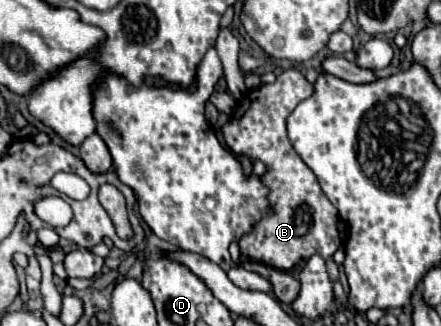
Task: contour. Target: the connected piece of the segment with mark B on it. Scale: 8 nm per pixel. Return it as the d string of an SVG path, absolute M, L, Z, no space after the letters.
M298 69L282 71L274 83L246 91L230 123L222 127L222 135L234 155L244 155L252 163L262 161L266 165L260 179L268 187L272 215L264 215L252 231L240 239L240 253L282 271L288 271L300 259L318 253L326 259L330 279L338 281L338 265L332 261L332 253L340 245L338 211L322 193L316 175L304 165L286 135L286 117L300 101L312 95L312 89L314 85Z

